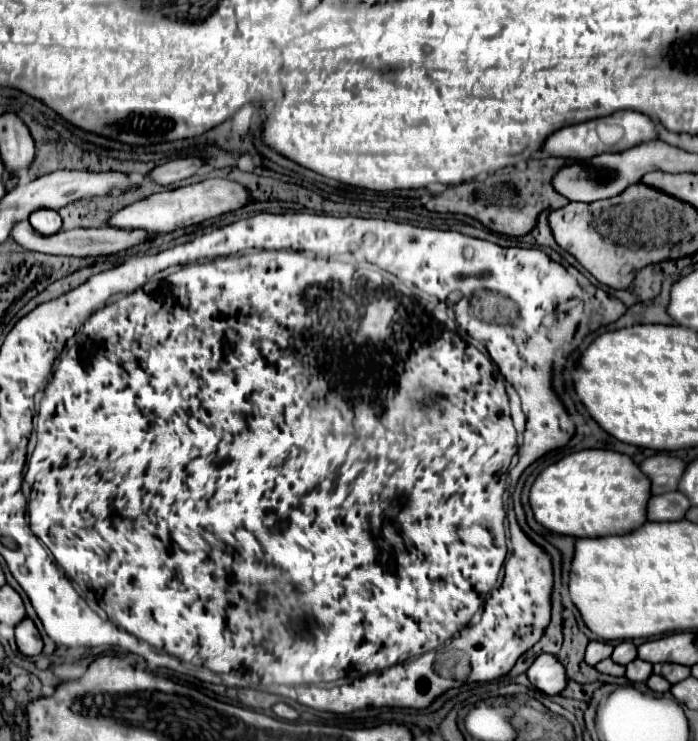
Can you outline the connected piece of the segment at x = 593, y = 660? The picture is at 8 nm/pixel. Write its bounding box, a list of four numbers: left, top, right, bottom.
[585,640,613,666]

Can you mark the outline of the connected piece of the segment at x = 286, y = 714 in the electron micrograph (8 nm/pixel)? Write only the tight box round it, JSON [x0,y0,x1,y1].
[273,702,299,720]

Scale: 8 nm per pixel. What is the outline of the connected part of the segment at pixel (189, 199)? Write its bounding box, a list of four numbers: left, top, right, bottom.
[107,180,247,234]

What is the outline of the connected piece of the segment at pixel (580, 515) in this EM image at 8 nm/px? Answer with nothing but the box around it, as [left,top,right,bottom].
[529,450,651,538]

